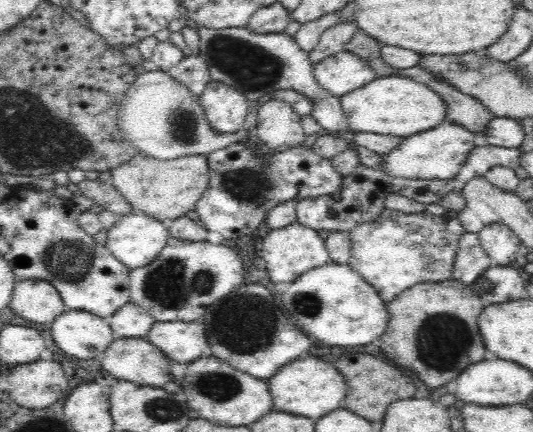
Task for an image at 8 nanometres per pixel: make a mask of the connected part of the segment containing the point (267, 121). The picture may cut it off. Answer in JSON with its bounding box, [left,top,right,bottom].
[256,99,306,152]

